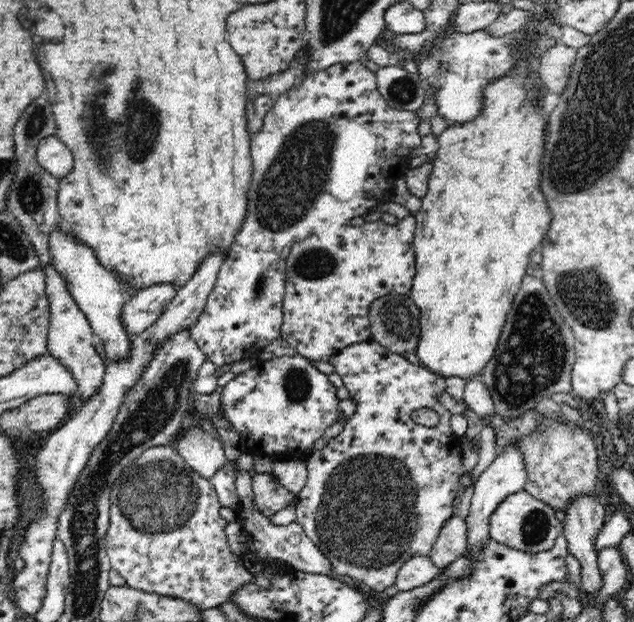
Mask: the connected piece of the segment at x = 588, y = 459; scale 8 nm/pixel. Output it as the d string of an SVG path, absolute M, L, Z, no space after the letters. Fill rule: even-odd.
M535 410L526 411L523 415L516 417L509 423L504 423L502 418L494 414L491 419L492 426L496 432L496 444L501 450L508 447L511 443L518 443L522 441L522 452L524 452L524 463L526 463L526 473L528 473L527 483L524 485L524 491L530 493L530 495L542 503L550 505L555 509L566 509L567 505L581 493L586 495L592 495L596 490L601 491L601 485L598 481L598 450L596 442L594 442L594 436L590 430L580 430L578 426L568 425L562 423L562 421L547 420L546 430L544 433L533 433L538 427L538 424L542 422L542 415Z

